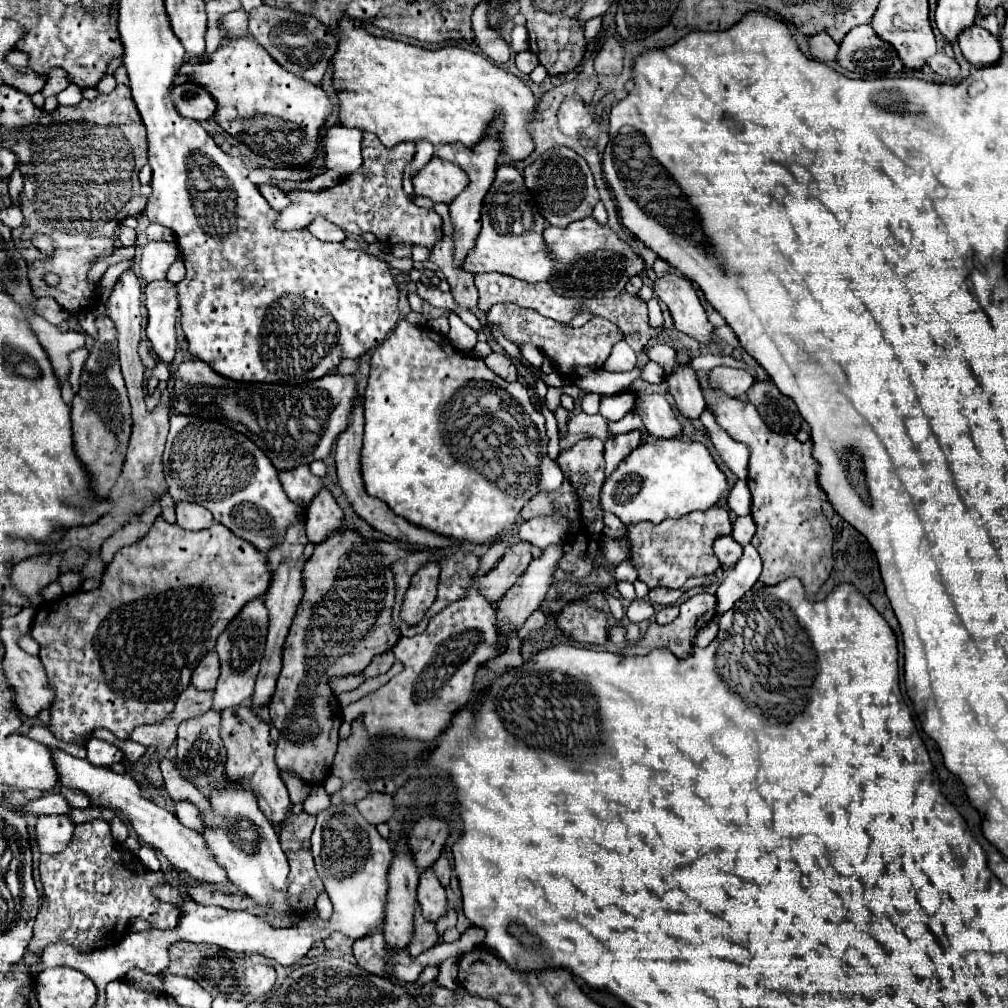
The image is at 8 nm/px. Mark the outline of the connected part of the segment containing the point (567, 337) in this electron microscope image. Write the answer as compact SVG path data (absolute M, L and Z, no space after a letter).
M513 303L493 305L493 309L487 315L487 323L489 325L497 323L501 327L503 335L513 343L531 343L531 345L539 347L555 363L555 369L565 377L571 377L575 367L579 367L579 365L585 365L591 369L603 369L603 363L607 361L613 345L623 339L619 329L615 325L611 325L609 321L603 321L601 317L599 319L593 317L583 327L573 329L569 325L541 317L541 315L533 313L533 309L521 309L519 305L513 305Z

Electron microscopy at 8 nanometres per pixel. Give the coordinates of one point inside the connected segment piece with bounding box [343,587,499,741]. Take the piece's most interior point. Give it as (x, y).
(440, 665)

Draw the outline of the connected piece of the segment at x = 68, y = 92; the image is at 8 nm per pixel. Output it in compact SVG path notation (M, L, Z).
M69 85L65 91L61 91L57 95L59 99L59 105L79 105L83 101L83 95L81 95L81 89L77 89L77 85Z

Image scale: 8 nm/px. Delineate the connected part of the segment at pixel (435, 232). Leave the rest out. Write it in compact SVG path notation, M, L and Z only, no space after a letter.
M363 133L363 165L357 173L341 177L341 183L311 193L311 191L291 191L287 193L291 197L289 209L279 213L277 227L279 229L305 229L315 217L325 217L327 221L341 227L345 233L351 235L363 235L373 233L377 241L387 245L397 243L409 243L409 245L421 245L431 249L441 237L441 217L433 209L423 209L413 203L409 195L405 195L401 179L405 165L415 155L415 143L407 141L401 145L395 145L393 149L387 149L377 135Z

